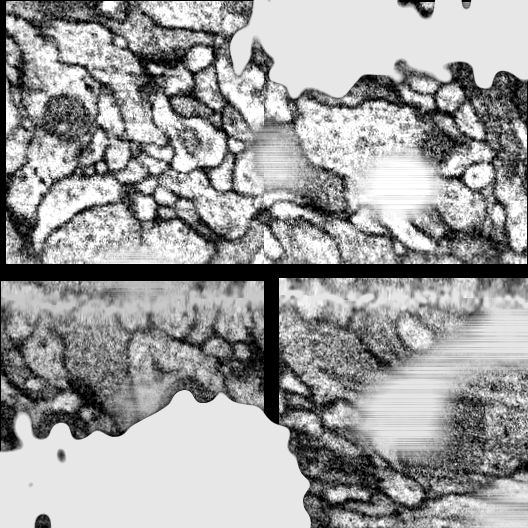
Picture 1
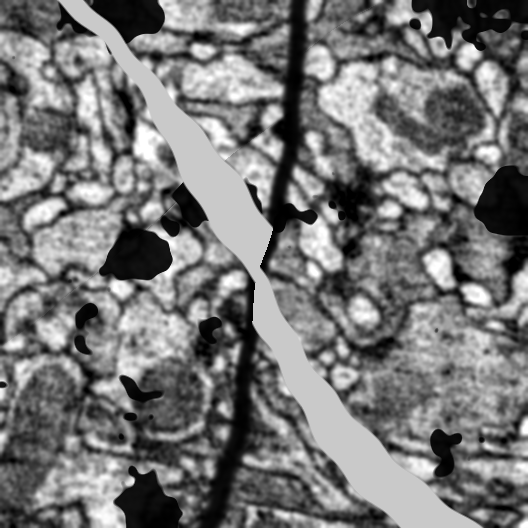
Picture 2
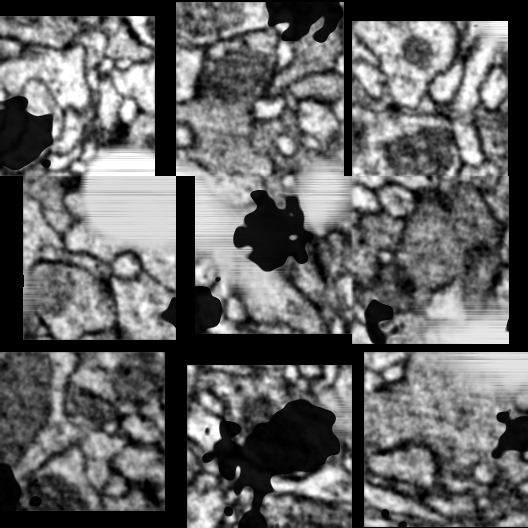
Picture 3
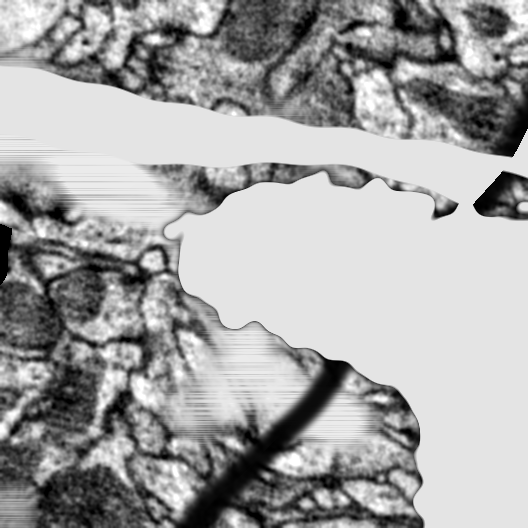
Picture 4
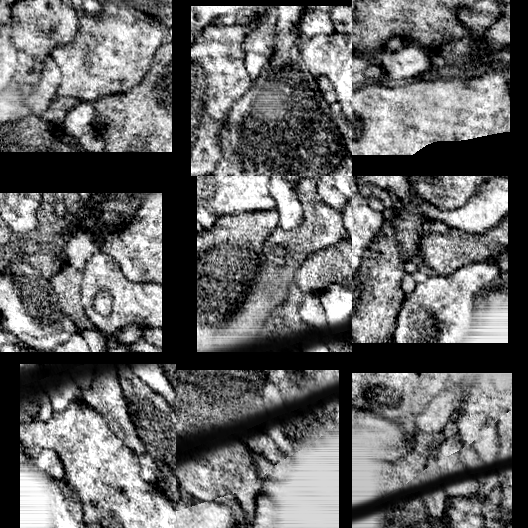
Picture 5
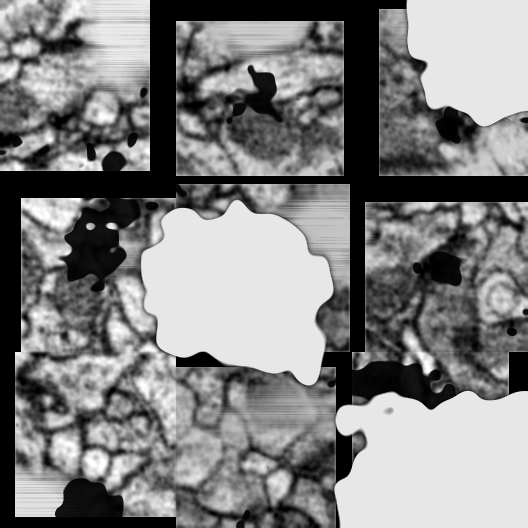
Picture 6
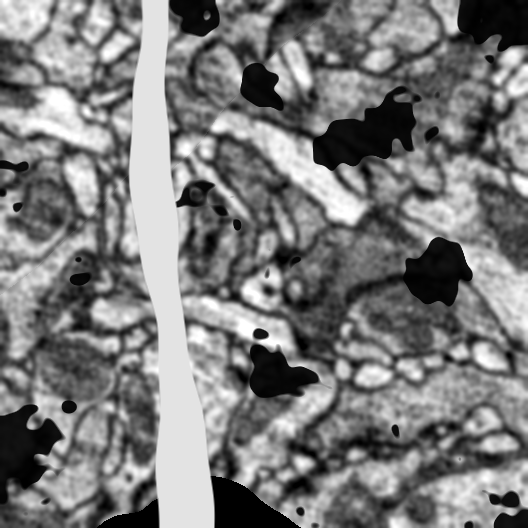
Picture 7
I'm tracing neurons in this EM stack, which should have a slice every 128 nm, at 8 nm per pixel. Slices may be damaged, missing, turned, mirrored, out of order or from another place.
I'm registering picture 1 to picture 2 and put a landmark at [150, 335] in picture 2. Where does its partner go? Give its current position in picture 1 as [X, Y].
[163, 362]

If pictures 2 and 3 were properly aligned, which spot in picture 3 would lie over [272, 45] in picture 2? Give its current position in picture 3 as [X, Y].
[234, 50]

